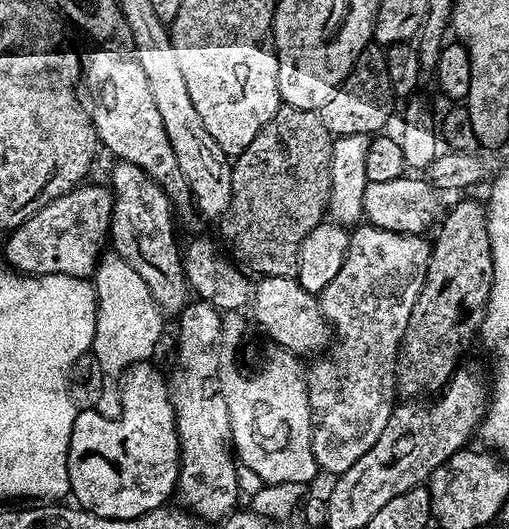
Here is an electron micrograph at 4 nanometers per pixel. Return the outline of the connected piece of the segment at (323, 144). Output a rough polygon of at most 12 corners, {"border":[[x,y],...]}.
{"border":[[282,106],[235,157],[236,264],[296,275],[330,198],[332,133]]}

